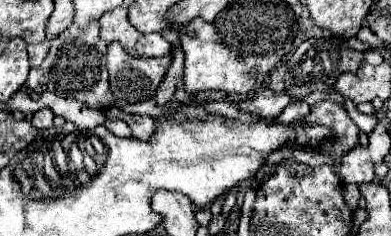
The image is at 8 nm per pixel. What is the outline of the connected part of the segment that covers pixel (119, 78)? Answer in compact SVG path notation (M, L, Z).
M119 42L107 48L109 88L121 102L143 102L155 96L171 64L171 54L159 58L135 58L123 50Z

